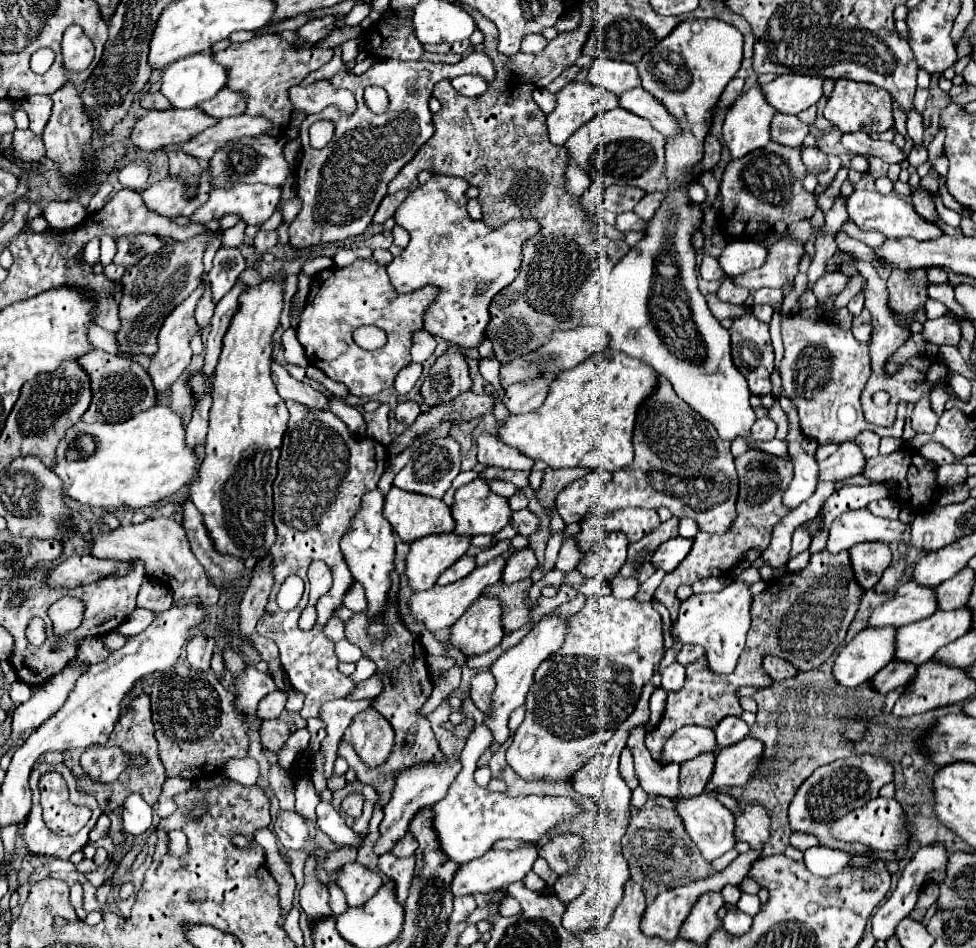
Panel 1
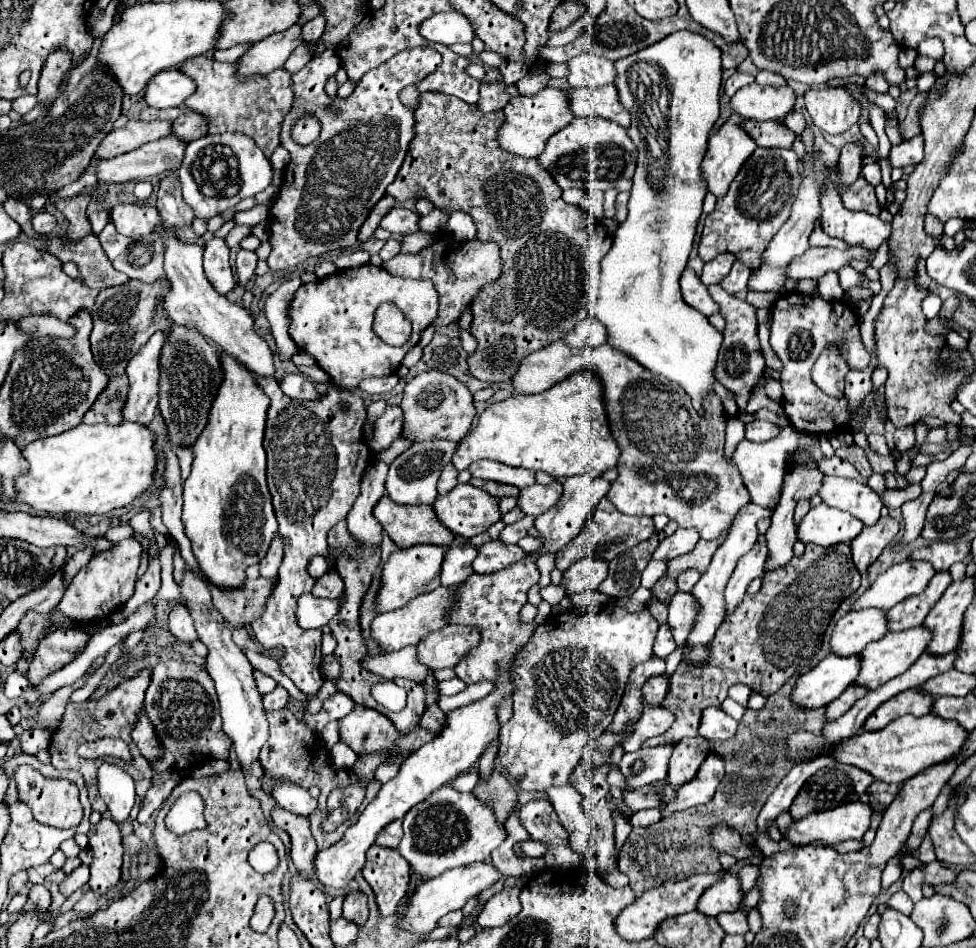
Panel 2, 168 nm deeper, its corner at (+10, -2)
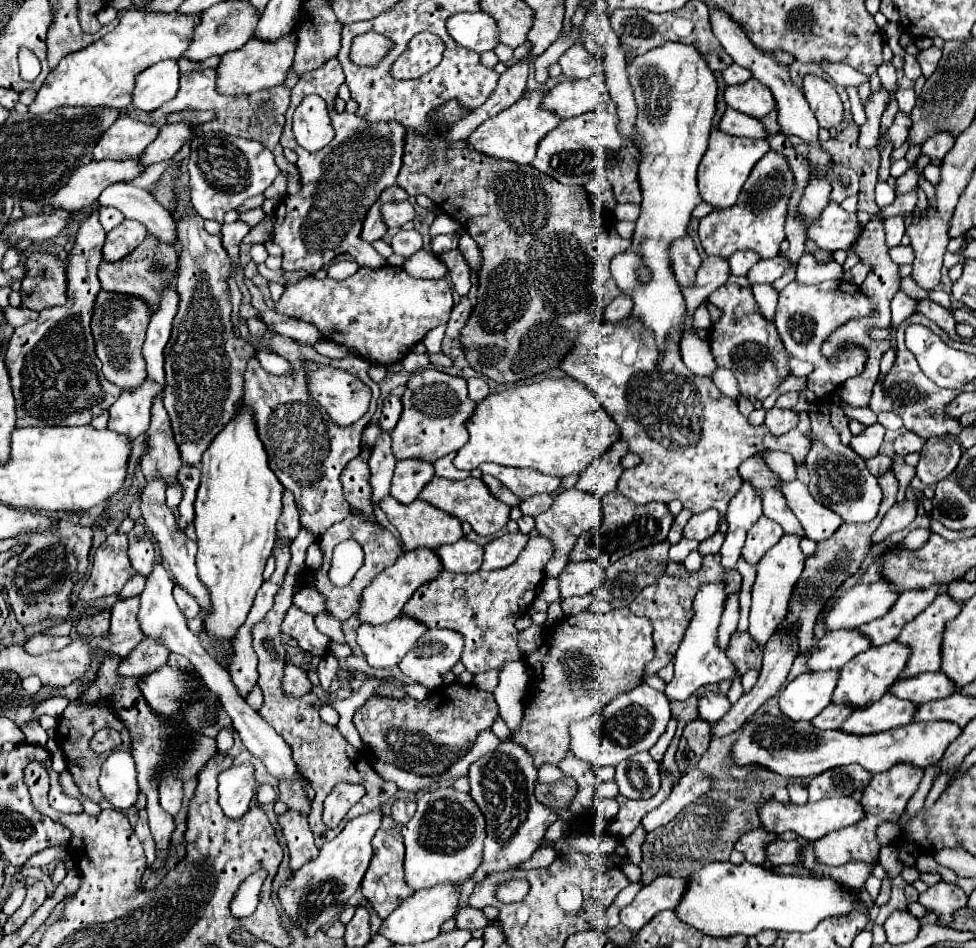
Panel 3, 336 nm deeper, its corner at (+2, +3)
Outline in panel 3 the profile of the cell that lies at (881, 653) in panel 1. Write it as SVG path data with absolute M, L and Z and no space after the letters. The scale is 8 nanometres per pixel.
M806 671L790 681L780 693L780 709L792 721L812 721L832 703L840 671Z

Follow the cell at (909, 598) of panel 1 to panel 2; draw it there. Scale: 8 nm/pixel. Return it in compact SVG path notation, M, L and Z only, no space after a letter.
M860 610L840 618L830 638L830 652L836 656L854 656L864 650L866 644L884 638L886 614L882 610Z

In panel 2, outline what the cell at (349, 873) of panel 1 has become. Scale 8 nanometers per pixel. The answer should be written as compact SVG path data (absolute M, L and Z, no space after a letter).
M350 892L344 900L344 914L348 922L354 922L356 926L364 926L368 918L368 906L366 906L366 896L362 892Z

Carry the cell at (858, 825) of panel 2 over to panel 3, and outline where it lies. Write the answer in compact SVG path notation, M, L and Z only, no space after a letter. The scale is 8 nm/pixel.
M838 797L838 799L820 799L816 803L806 803L806 805L794 805L794 803L778 803L778 801L768 801L768 805L760 807L760 819L766 831L770 833L784 833L784 831L794 831L806 841L818 841L820 837L844 829L850 825L856 825L858 821L864 819L864 807L860 801L852 797Z

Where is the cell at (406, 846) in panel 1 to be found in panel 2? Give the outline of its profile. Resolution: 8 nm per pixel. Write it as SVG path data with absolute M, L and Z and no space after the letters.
M402 820L390 822L378 836L376 836L376 844L378 846L386 846L386 848L396 848L398 842L402 838Z

